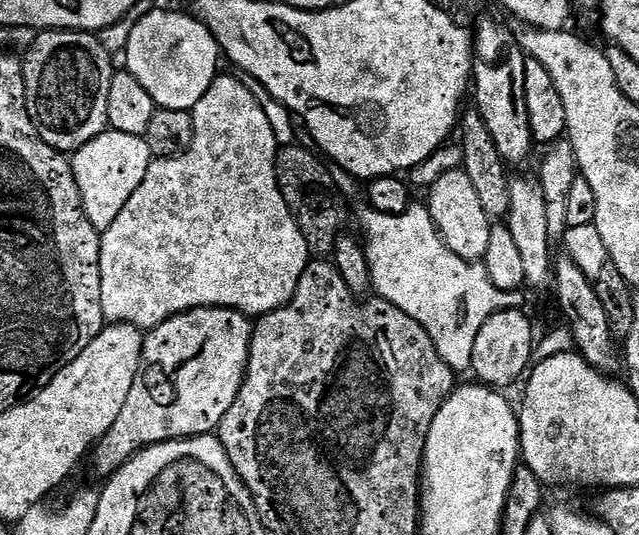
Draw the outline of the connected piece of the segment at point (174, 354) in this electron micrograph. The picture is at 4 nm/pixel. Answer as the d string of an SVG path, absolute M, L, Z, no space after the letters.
M202 306L173 316L150 331L143 341L142 365L129 392L128 402L113 421L113 426L93 447L96 472L102 476L115 474L146 446L218 431L225 412L233 408L233 402L243 388L243 379L247 377L252 329L252 319L240 310L231 310L228 306Z

